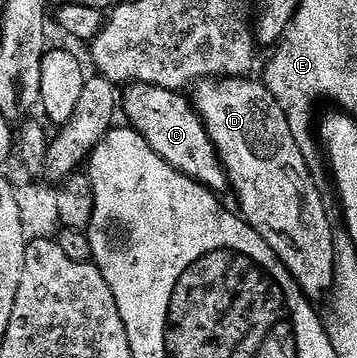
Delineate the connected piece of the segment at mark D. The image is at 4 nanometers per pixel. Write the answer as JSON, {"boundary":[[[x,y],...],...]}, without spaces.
{"boundary":[[[254,78],[201,81],[193,89],[192,103],[222,158],[229,187],[232,192],[234,188],[234,196],[239,204],[237,207],[246,223],[252,226],[252,230],[256,230],[256,234],[260,234],[260,238],[264,238],[264,242],[268,242],[268,246],[272,246],[276,258],[280,258],[294,281],[301,286],[302,293],[311,301],[318,302],[321,296],[323,299],[334,287],[334,228],[330,225],[322,192],[310,173],[313,172],[311,165],[306,163],[300,146],[296,146],[296,138],[292,138],[284,110],[278,105],[276,98],[272,98],[261,79],[250,79]]]}

